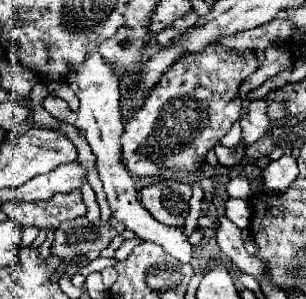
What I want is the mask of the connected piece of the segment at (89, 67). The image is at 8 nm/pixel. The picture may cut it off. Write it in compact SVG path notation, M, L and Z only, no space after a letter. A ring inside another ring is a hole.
M92 53L86 63L76 65L72 69L72 73L66 77L66 83L70 85L70 89L78 95L80 99L80 109L78 113L72 113L67 103L58 96L49 95L44 101L44 108L58 120L67 124L74 125L84 129L86 133L86 141L90 143L94 155L96 155L96 169L100 173L100 181L104 185L106 191L106 199L112 211L112 217L120 223L126 225L126 229L134 231L140 239L144 241L152 241L158 243L160 247L164 247L164 251L172 257L176 257L180 263L190 263L192 261L192 245L188 243L188 237L184 235L184 231L180 227L168 227L158 223L138 201L138 191L134 187L134 181L130 177L130 173L126 171L124 165L124 157L122 157L122 149L120 149L120 137L124 131L122 125L122 117L120 117L120 109L118 109L118 101L120 101L120 93L118 93L118 79L114 77L114 71L102 61L102 57L98 57L98 53Z

